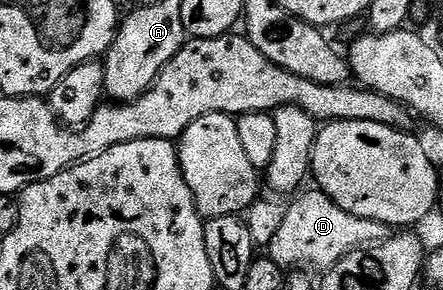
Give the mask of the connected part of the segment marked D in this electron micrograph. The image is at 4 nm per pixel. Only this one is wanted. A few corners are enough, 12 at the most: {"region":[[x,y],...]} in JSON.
{"region":[[300,191],[271,239],[284,270],[326,270],[389,235]]}

